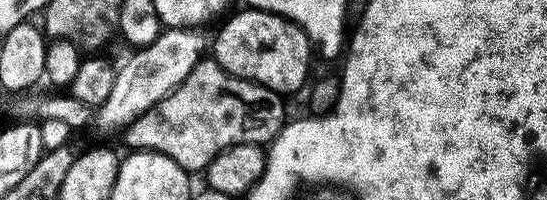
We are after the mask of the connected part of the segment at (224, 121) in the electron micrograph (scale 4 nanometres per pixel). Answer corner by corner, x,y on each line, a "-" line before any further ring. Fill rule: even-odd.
205,56
158,106
147,108
143,116
124,127
123,134
130,151
156,152
175,160
175,164
182,166
186,172
201,172
211,164
211,160
215,160
215,156
219,156
219,152
227,148
239,144
256,146
272,143
287,122
285,102
286,99
274,90
268,90
257,82
249,82
246,78
228,74
212,57

